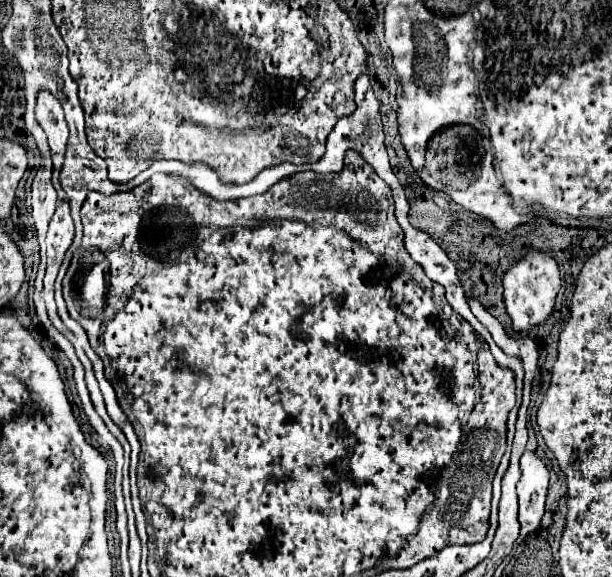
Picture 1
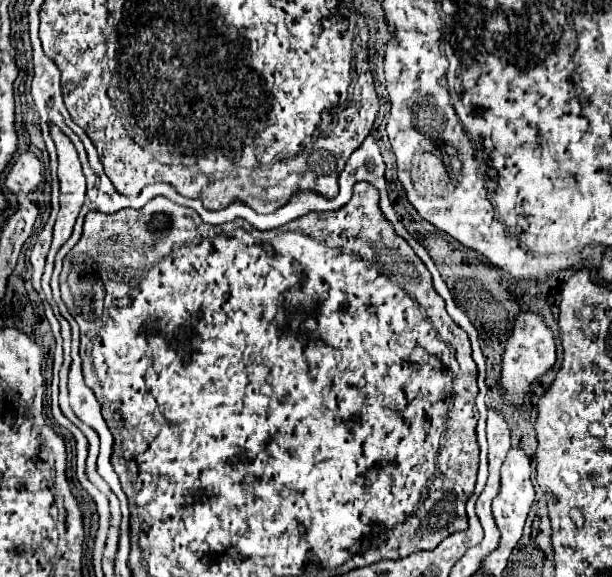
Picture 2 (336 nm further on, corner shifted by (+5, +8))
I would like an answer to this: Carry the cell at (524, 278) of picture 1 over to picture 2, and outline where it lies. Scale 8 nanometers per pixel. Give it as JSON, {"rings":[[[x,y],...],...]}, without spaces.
{"rings":[[[521,312],[515,318],[513,332],[507,338],[503,352],[503,370],[499,384],[505,388],[505,400],[513,404],[523,404],[531,392],[531,386],[555,364],[555,338],[551,328],[545,324],[539,312]]]}

